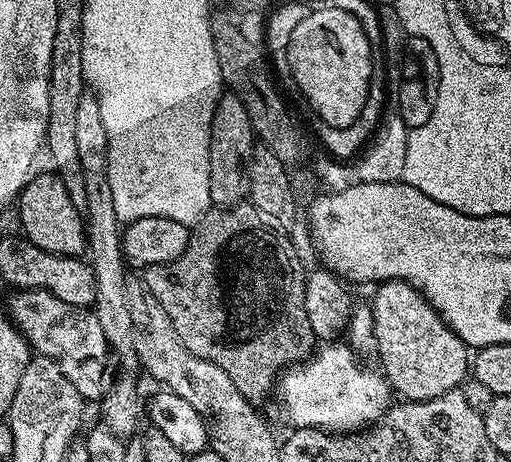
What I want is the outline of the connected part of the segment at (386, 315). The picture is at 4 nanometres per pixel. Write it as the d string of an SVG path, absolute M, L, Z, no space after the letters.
M381 282L375 290L376 295L370 301L370 307L374 318L376 354L380 358L379 369L383 377L388 379L389 387L401 399L410 402L434 400L434 396L442 396L463 387L470 374L470 348L444 323L439 312L408 282Z

